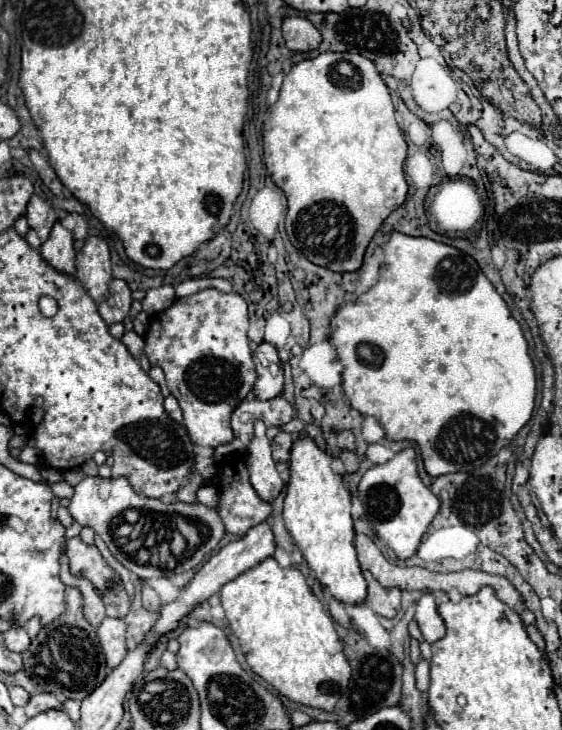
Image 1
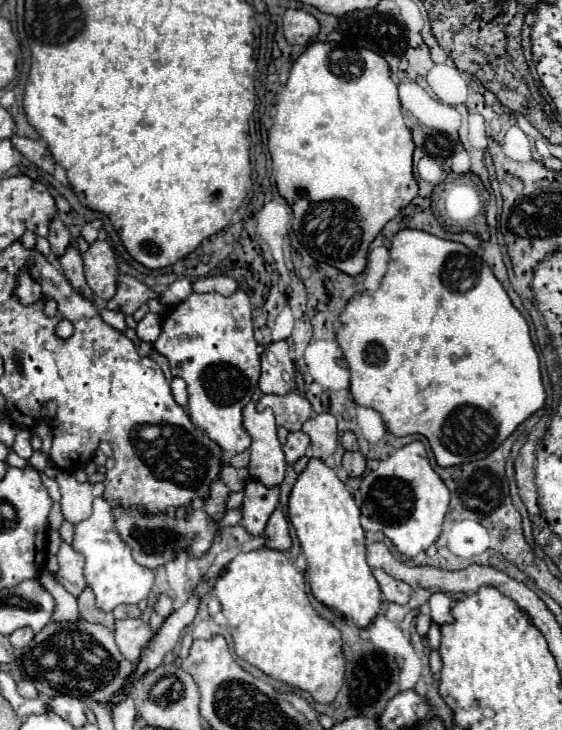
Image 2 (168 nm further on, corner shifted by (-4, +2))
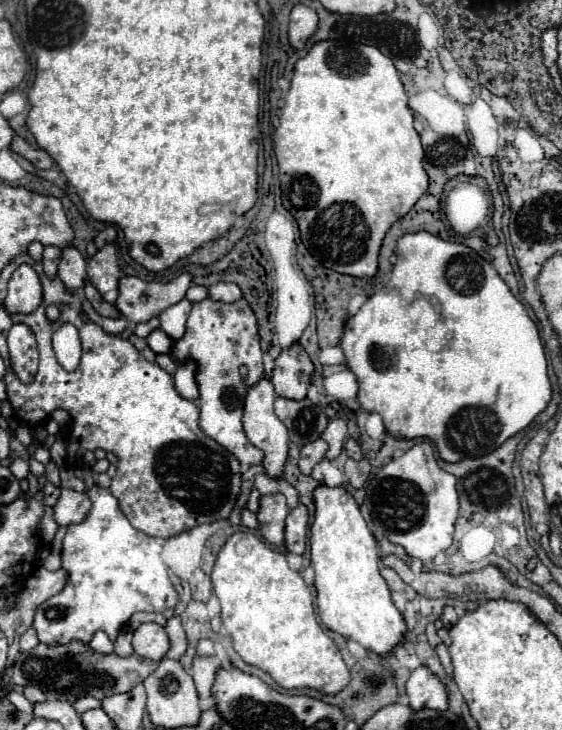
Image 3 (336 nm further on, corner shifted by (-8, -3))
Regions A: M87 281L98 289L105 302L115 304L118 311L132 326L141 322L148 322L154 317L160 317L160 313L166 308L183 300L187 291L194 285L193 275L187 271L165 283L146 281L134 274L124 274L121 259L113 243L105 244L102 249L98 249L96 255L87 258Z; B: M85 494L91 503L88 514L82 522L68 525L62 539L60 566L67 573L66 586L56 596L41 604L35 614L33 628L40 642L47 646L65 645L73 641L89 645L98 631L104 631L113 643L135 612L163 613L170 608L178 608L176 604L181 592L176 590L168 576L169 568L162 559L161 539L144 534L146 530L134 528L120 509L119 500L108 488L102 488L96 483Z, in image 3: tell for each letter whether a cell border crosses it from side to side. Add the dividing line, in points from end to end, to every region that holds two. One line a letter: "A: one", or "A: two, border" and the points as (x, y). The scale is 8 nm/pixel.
A: two, border (123, 273), (119, 277), (115, 303)
B: one

